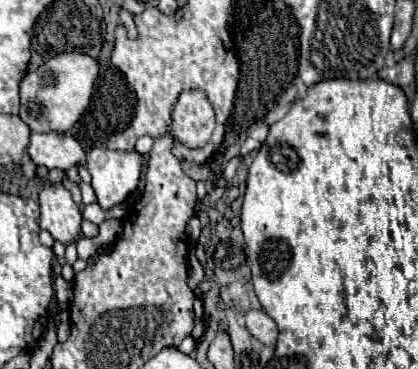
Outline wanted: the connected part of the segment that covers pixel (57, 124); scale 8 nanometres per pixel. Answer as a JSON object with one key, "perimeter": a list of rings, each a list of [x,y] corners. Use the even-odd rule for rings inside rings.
{"perimeter":[[[67,52],[51,58],[37,72],[29,72],[21,82],[21,112],[19,118],[31,132],[69,132],[91,104],[99,66],[95,58],[81,52]]]}

